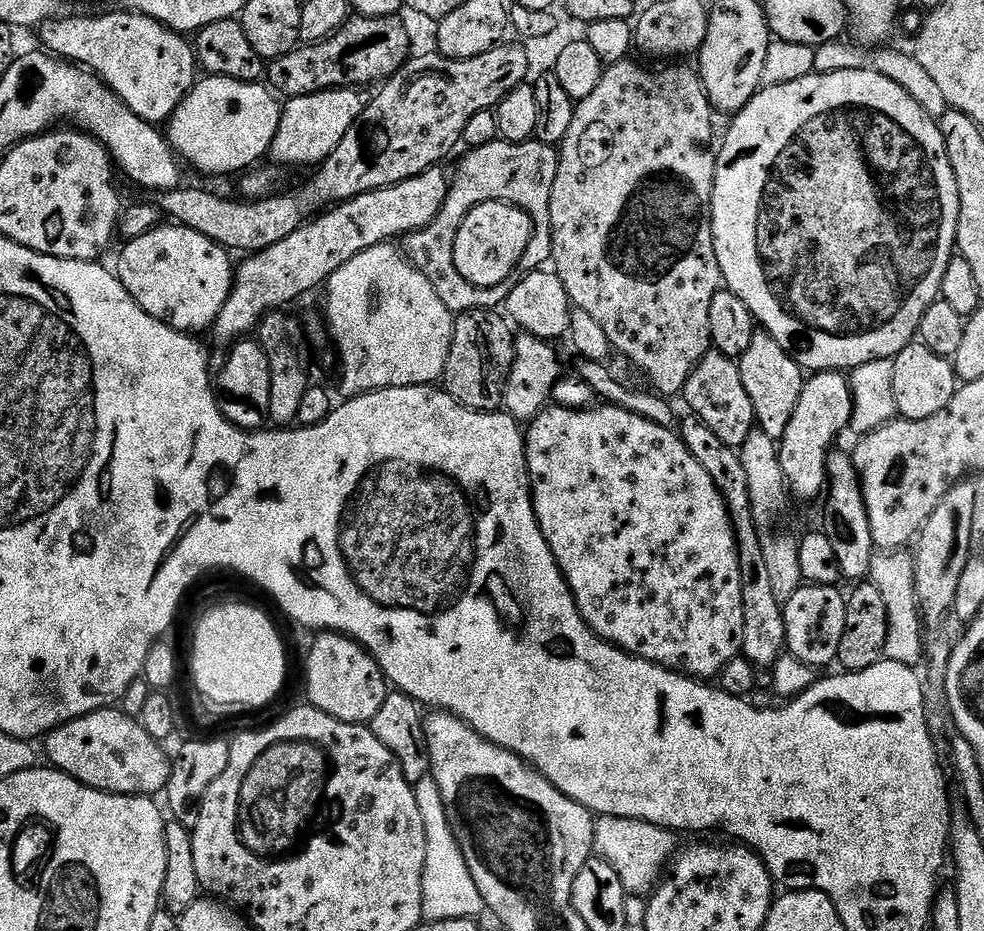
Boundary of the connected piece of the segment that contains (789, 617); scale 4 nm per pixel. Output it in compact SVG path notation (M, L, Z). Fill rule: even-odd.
M803 584L794 592L794 597L782 606L787 653L803 665L822 670L822 667L837 661L838 648L845 630L847 604L845 593L840 590L835 585Z

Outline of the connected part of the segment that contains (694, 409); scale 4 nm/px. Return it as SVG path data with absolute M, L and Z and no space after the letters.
M710 350L696 363L696 368L684 386L682 400L688 403L687 411L691 415L697 416L703 424L710 426L715 436L731 448L741 448L756 428L754 406L746 394L746 386L742 386L739 363L721 352Z

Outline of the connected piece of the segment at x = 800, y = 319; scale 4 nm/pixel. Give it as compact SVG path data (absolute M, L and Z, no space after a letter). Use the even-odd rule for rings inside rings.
M864 66L864 68L840 68L837 72L821 72L820 70L815 74L796 78L794 81L761 87L756 96L750 98L750 102L746 102L742 111L735 113L731 120L732 125L729 126L728 133L724 136L724 145L719 145L716 154L716 185L712 191L712 237L714 238L714 250L718 254L720 274L727 291L733 292L752 311L752 318L757 325L763 331L769 332L774 338L774 342L778 342L778 346L782 346L782 350L786 350L786 354L790 354L790 358L794 358L794 362L809 373L851 370L866 362L891 360L906 345L917 339L922 314L926 314L926 310L939 297L942 274L946 274L946 266L956 252L956 231L958 230L958 210L960 209L958 182L954 178L954 170L950 166L950 158L946 154L946 142L939 123L933 116L926 114L926 110L922 110L922 106L918 106L918 102L914 102L914 98L910 98L910 94L906 94L906 90L902 90L902 86L898 86L898 82L890 82L890 78L872 71L871 67L868 66Z

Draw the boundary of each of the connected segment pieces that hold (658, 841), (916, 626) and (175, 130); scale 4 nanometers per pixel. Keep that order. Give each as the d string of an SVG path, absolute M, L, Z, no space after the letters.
M596 816L595 822L595 855L605 860L610 866L614 866L618 878L622 878L622 886L629 897L647 897L660 883L677 851L677 837L669 829L659 828L650 822L641 820L618 818L617 816Z
M897 550L887 554L873 555L872 565L868 571L870 582L878 586L882 602L886 604L886 646L884 659L902 662L916 668L926 656L926 632L922 627L920 603L916 598L916 579L913 576L913 553L908 550Z
M205 75L197 79L196 85L174 110L172 119L166 124L166 135L169 144L185 165L193 164L198 171L208 176L228 176L231 172L240 174L259 165L263 161L260 159L271 153L274 134L278 132L281 107L281 101L263 83L251 84L225 76Z

